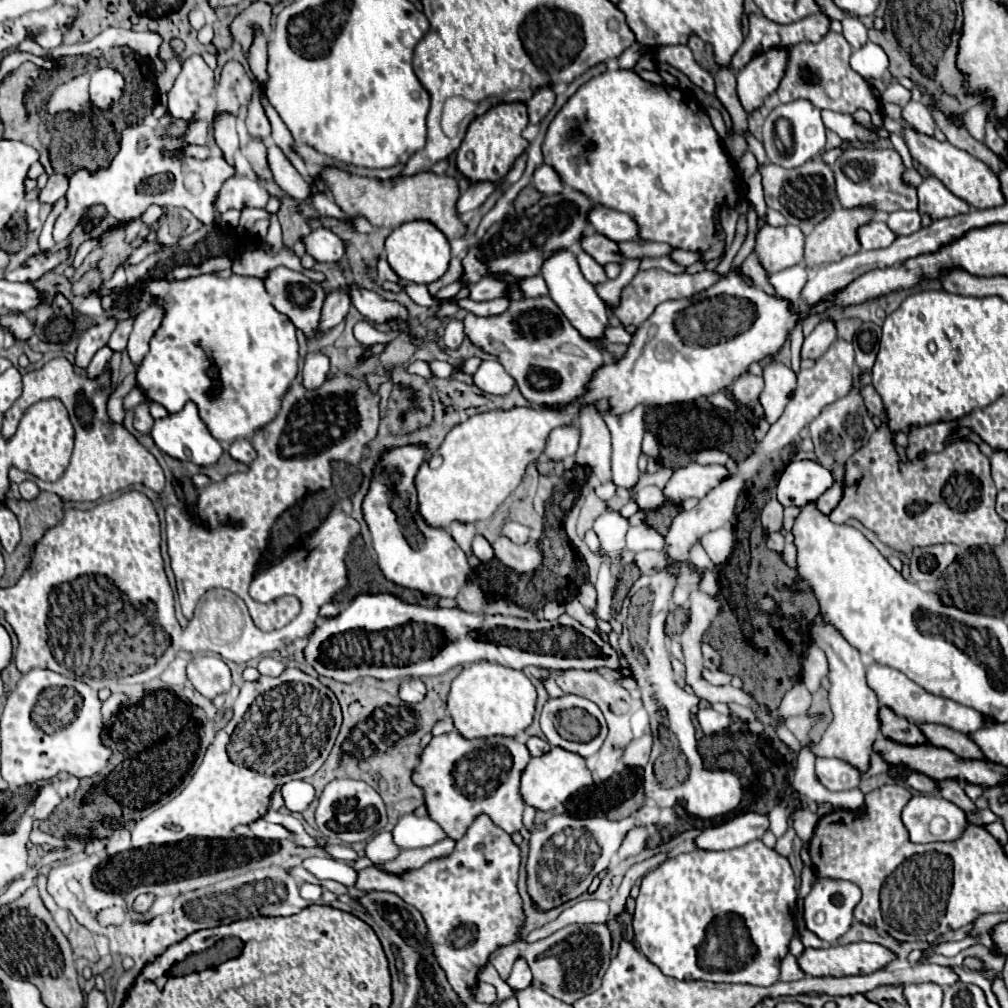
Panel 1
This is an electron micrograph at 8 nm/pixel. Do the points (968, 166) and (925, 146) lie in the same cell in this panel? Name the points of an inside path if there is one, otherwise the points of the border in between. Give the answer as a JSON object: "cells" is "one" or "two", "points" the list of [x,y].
{"cells":"one","points":[[960,157]]}

